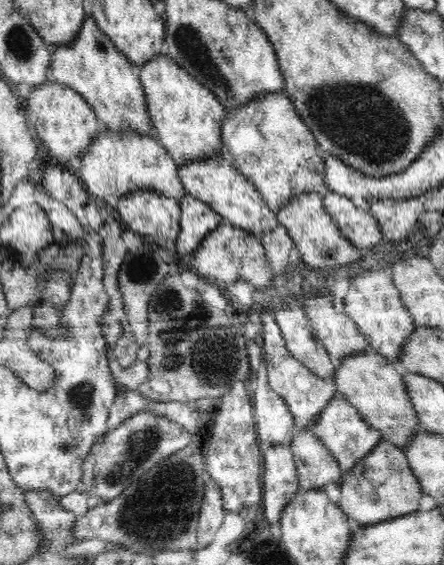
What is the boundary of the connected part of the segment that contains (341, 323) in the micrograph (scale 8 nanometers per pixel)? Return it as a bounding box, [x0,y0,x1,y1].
[304,295,369,367]

